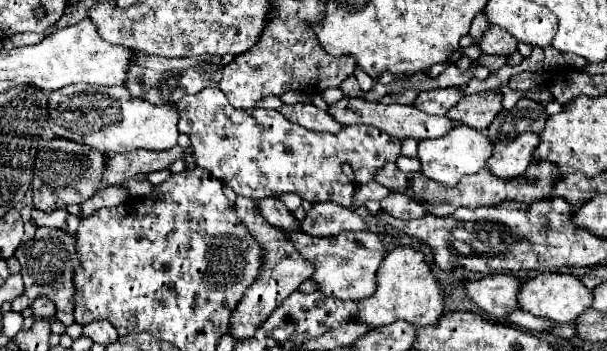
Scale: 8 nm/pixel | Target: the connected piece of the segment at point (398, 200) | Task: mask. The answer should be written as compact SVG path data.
M391 192L387 198L381 200L381 208L399 220L411 220L427 214L427 206L423 206L423 202L411 202L407 194L395 194L395 192Z

